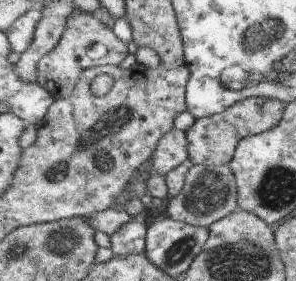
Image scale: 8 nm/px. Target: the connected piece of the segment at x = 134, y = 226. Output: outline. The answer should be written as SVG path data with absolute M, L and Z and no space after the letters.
M148 211L146 214L134 216L126 225L110 236L111 249L118 257L139 255L145 252L147 247Z

